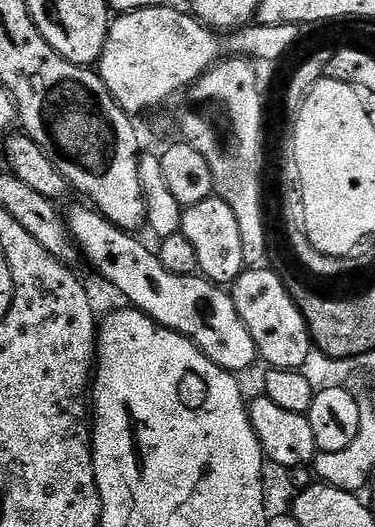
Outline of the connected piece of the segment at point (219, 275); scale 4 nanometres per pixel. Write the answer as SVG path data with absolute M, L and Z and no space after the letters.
M217 195L204 199L204 203L185 206L180 232L184 239L188 239L188 243L192 243L196 251L198 273L207 281L213 281L219 287L229 287L247 268L243 240L240 239L240 223L236 223L232 207L228 207L228 203L224 203L224 199Z

